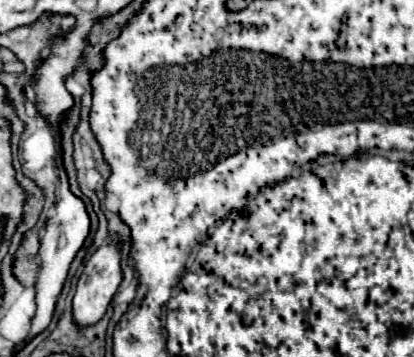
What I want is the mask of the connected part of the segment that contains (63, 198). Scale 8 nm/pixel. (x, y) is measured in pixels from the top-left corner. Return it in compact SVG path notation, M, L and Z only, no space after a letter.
M61 178L59 180L59 190L57 190L57 214L53 218L49 218L47 222L47 228L45 228L45 236L41 238L41 248L39 248L39 256L41 256L41 272L39 272L39 282L37 282L37 312L33 316L33 324L31 324L31 332L29 336L37 336L41 334L51 318L53 318L53 312L55 312L55 304L57 304L57 298L61 294L61 288L65 284L65 278L67 278L67 272L69 272L69 266L75 258L75 254L79 252L79 248L83 246L85 238L89 236L89 228L91 228L91 218L87 214L87 208L83 204L81 198L77 198L71 188L69 188L69 180L67 178Z

